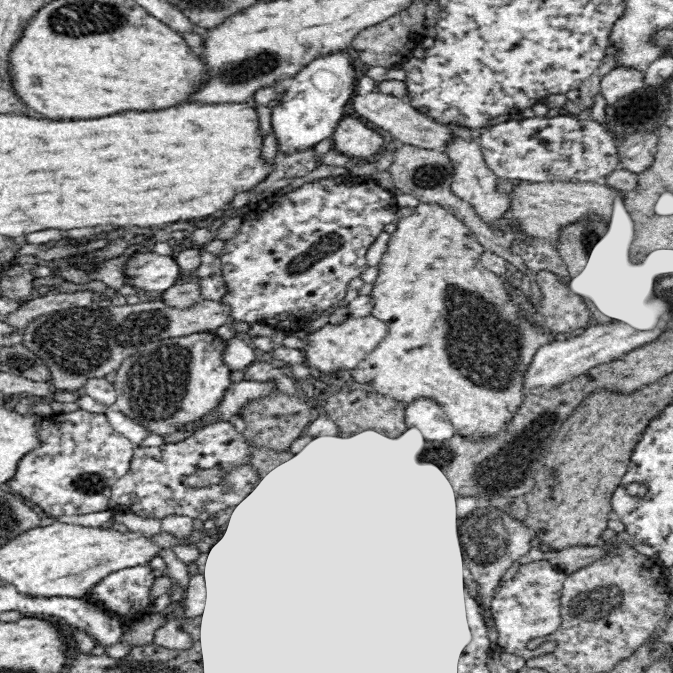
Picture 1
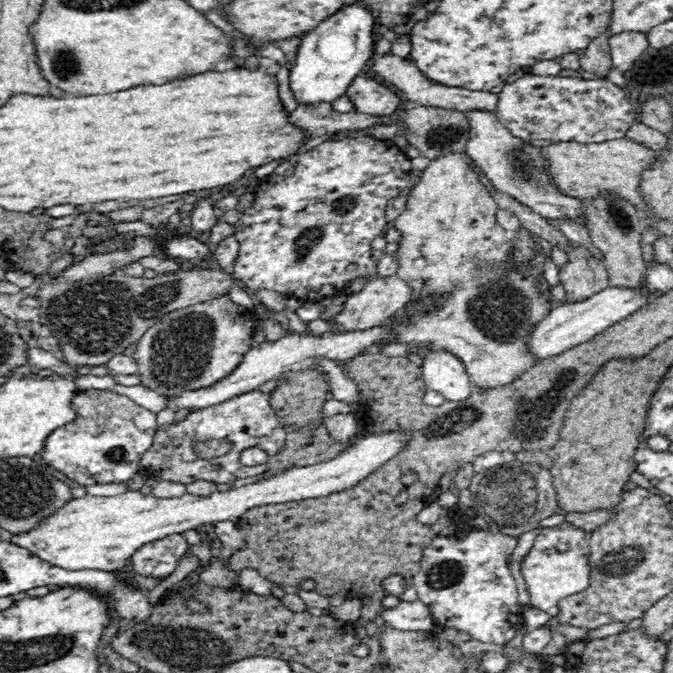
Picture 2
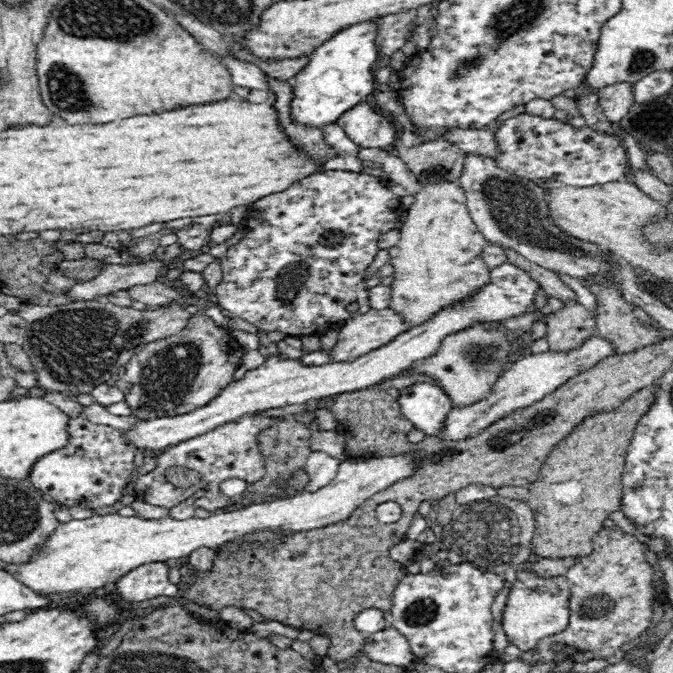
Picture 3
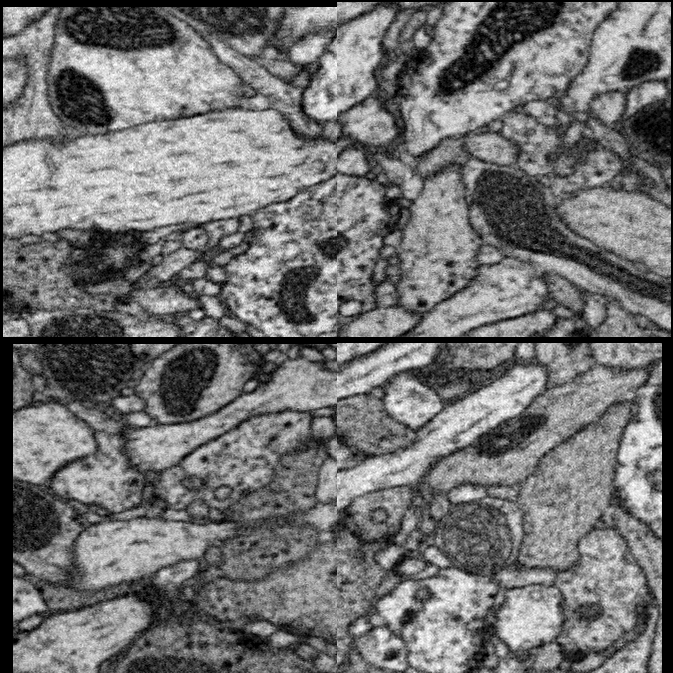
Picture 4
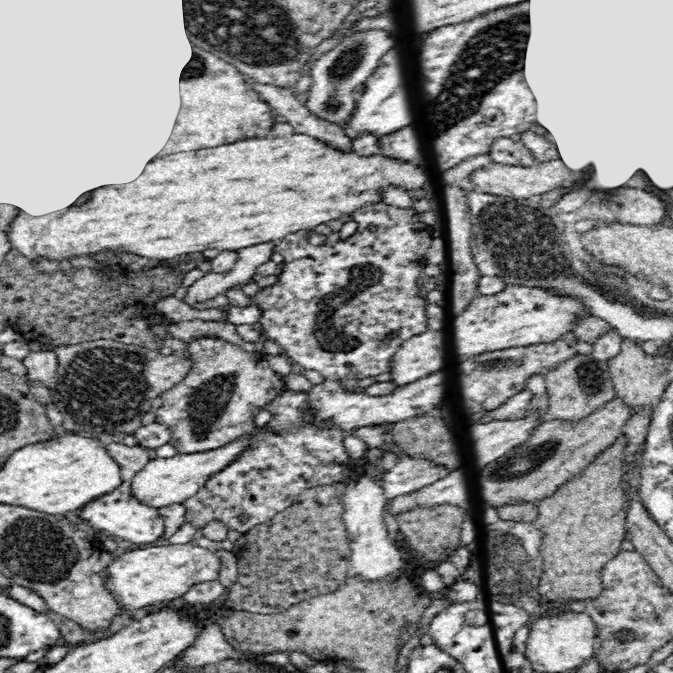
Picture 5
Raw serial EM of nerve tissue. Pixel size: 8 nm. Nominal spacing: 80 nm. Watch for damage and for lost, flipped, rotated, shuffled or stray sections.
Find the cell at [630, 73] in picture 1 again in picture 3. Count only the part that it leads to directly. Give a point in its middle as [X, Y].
[617, 99]

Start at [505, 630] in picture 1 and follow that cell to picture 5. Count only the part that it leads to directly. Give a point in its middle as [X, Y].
[563, 642]

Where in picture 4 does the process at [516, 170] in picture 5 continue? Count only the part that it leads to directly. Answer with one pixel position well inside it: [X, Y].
[490, 148]

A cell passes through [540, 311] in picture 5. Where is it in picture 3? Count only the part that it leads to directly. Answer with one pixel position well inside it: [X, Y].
[281, 382]

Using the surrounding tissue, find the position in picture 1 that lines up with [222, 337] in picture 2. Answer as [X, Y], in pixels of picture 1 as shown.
[204, 368]

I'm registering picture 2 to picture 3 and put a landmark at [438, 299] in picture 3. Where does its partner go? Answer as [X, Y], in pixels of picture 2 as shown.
[453, 261]

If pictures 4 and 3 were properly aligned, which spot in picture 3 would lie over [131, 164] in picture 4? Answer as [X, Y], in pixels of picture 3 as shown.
[128, 157]

